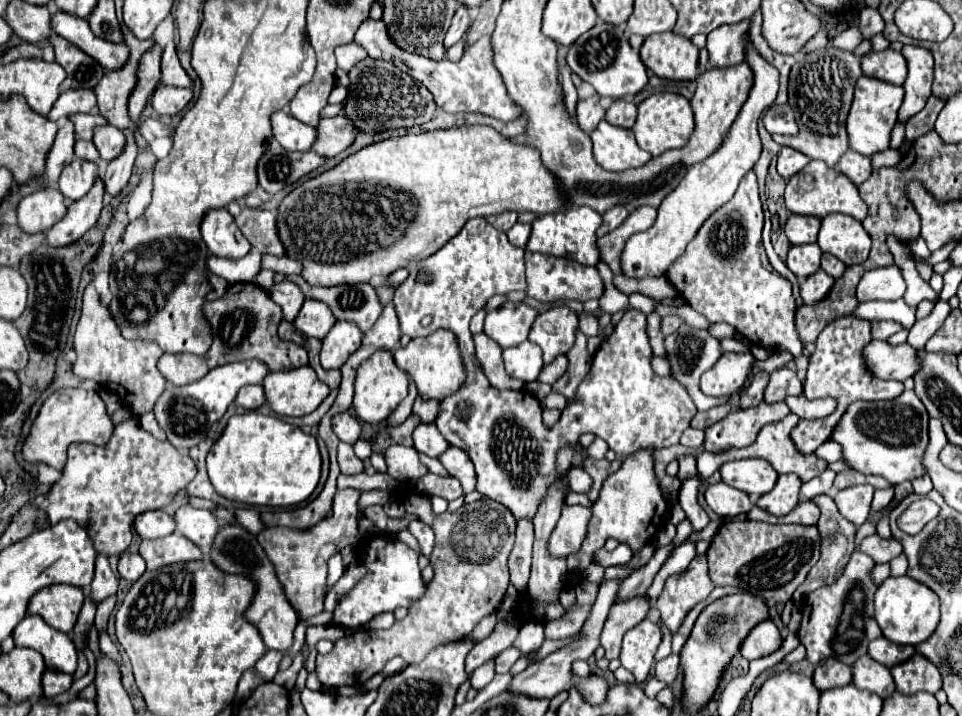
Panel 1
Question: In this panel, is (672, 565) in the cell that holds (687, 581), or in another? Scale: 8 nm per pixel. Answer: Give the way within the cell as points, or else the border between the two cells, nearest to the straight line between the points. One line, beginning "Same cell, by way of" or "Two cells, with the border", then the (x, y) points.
Two cells, with the border (652, 608), (665, 586), (667, 577), (683, 573), (684, 570), (687, 570), (687, 567), (696, 555)

